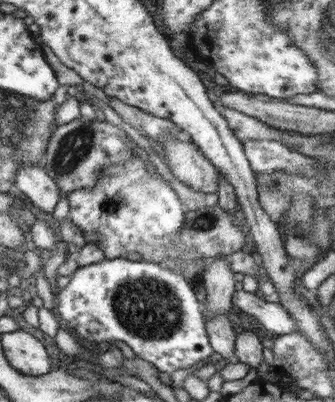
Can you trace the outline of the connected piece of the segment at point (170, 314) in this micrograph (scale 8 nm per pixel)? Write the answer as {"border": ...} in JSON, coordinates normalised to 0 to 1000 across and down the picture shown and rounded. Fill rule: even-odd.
{"border":[[[361,639],[310,644],[287,654],[236,662],[212,682],[194,714],[176,721],[167,781],[212,813],[236,843],[266,853],[364,848],[409,891],[442,898],[472,923],[516,928],[528,918],[597,905],[636,876],[615,828],[612,794],[582,721],[540,679],[481,667],[451,649],[394,649]]]}

